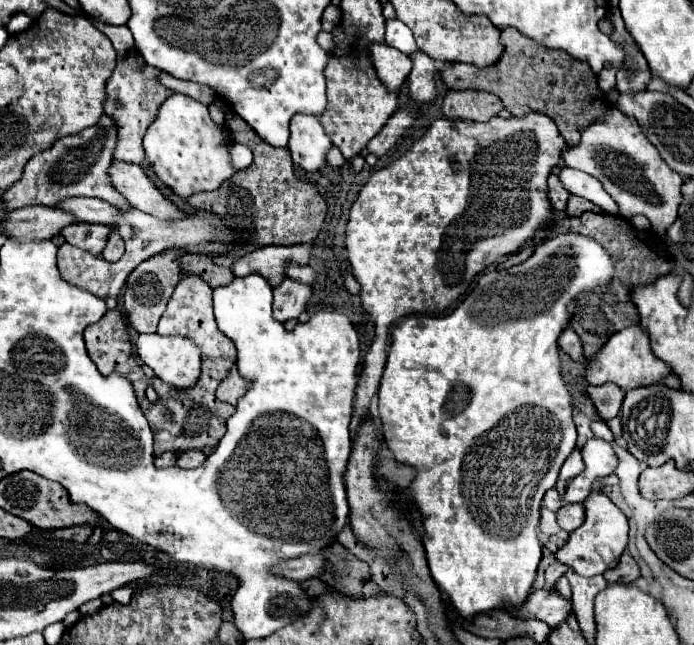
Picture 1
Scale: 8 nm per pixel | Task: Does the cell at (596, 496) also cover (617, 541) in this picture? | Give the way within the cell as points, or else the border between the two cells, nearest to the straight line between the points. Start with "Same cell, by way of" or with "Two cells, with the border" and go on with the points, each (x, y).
Same cell, by way of (609, 518)

